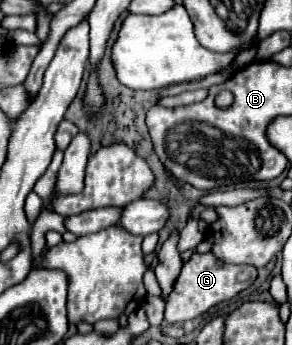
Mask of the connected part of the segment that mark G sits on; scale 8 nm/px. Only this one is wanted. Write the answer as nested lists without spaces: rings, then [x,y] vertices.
[[[195,252],[187,262],[183,262],[183,268],[175,280],[175,290],[171,290],[171,296],[167,296],[165,300],[165,320],[169,324],[183,324],[185,320],[197,318],[211,306],[229,300],[237,292],[251,286],[255,276],[257,276],[255,266],[231,266],[219,262],[215,256],[211,256],[211,252],[209,254]]]

